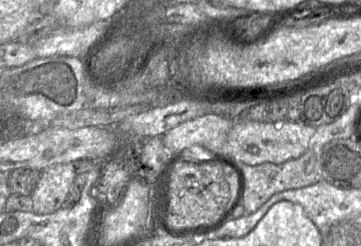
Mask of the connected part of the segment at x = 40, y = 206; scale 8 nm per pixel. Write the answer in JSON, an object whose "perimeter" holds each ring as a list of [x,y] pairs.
{"perimeter":[[[72,163],[52,165],[41,171],[40,180],[32,193],[32,212],[53,213],[63,207],[76,174]]]}

